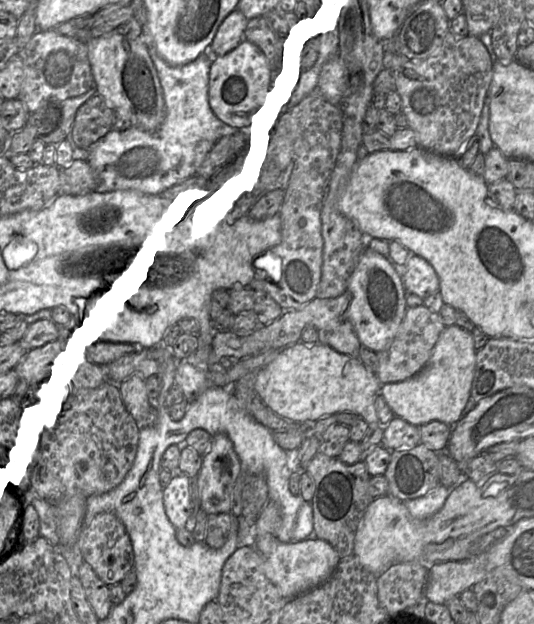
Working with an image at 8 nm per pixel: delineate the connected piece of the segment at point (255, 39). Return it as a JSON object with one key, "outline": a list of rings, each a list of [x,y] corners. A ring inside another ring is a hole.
{"outline":[[[263,16],[255,17],[248,21],[244,38],[263,52],[274,81],[274,74],[277,71],[280,58],[280,40]]]}

